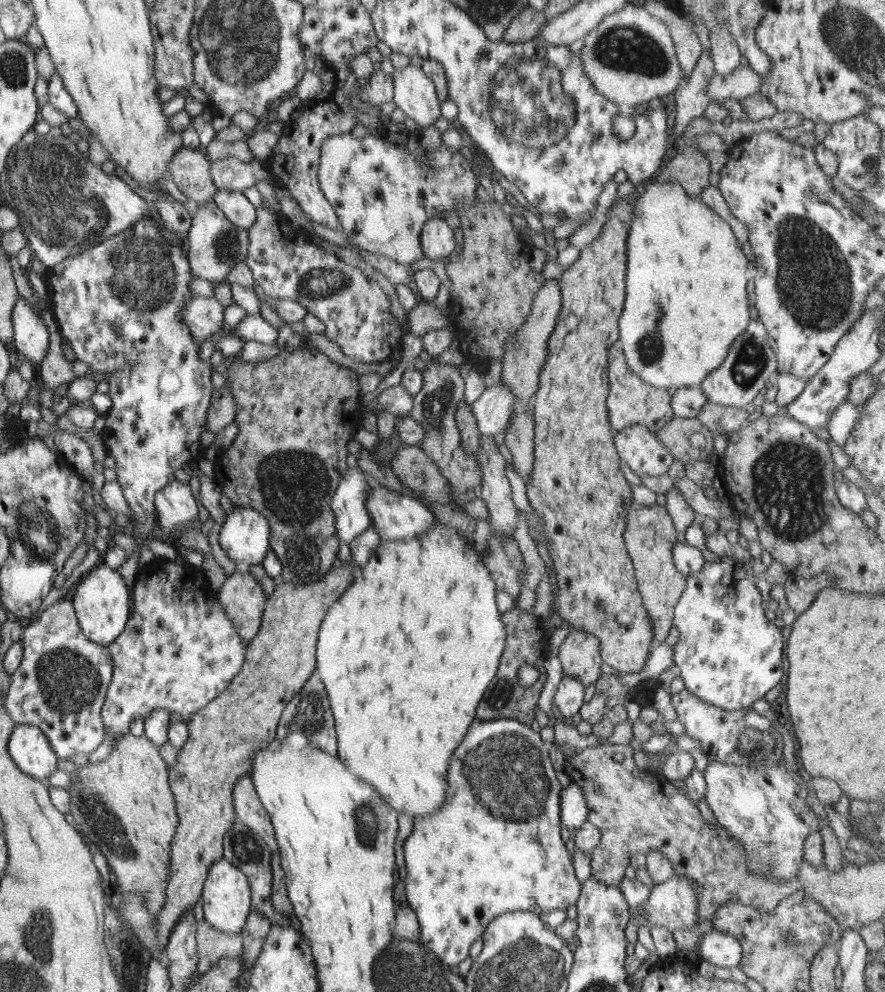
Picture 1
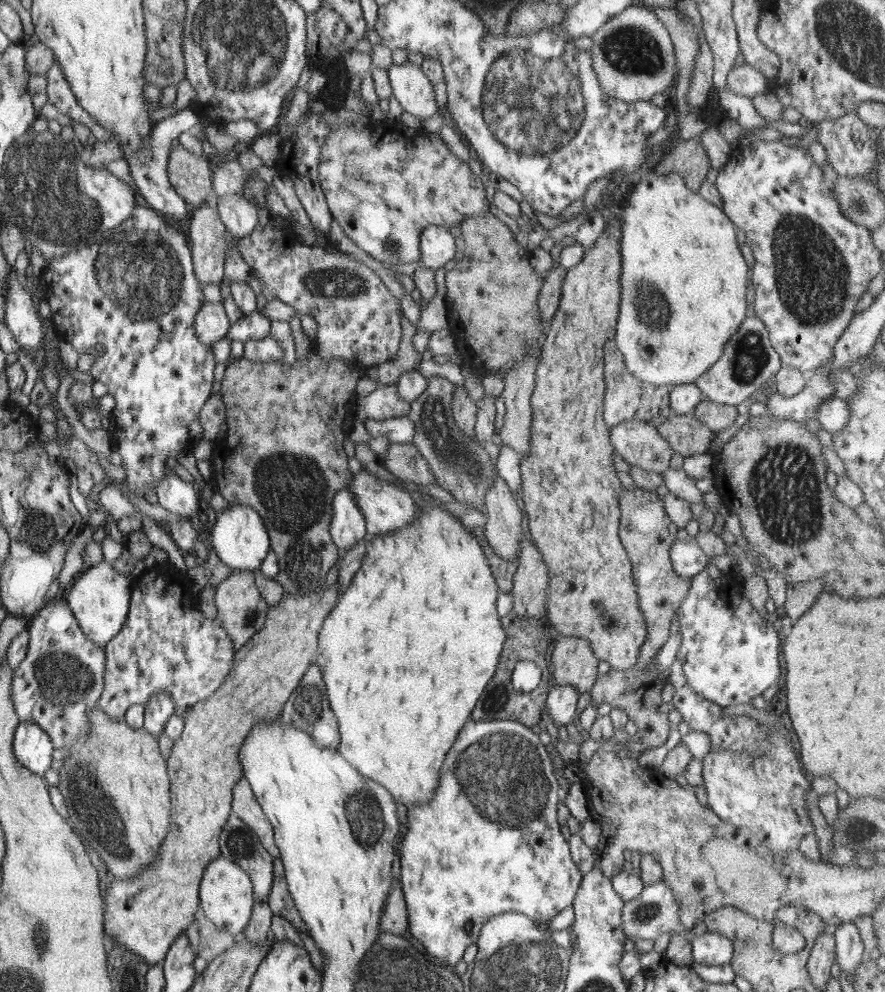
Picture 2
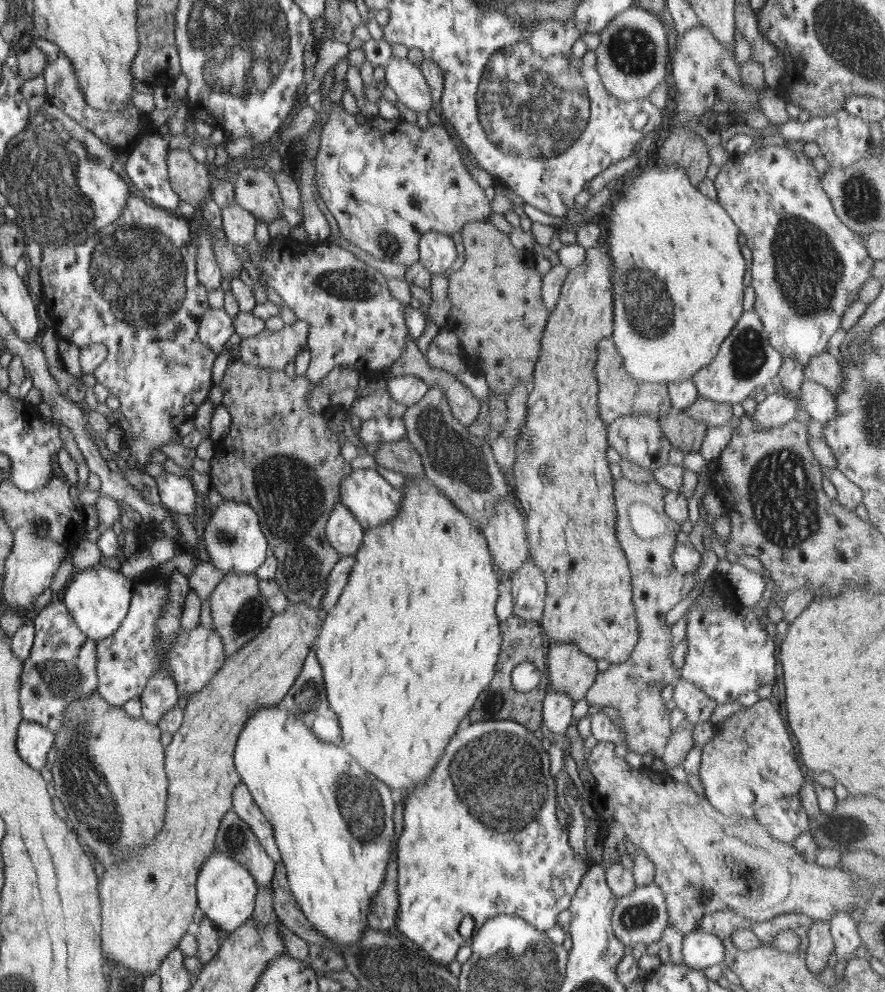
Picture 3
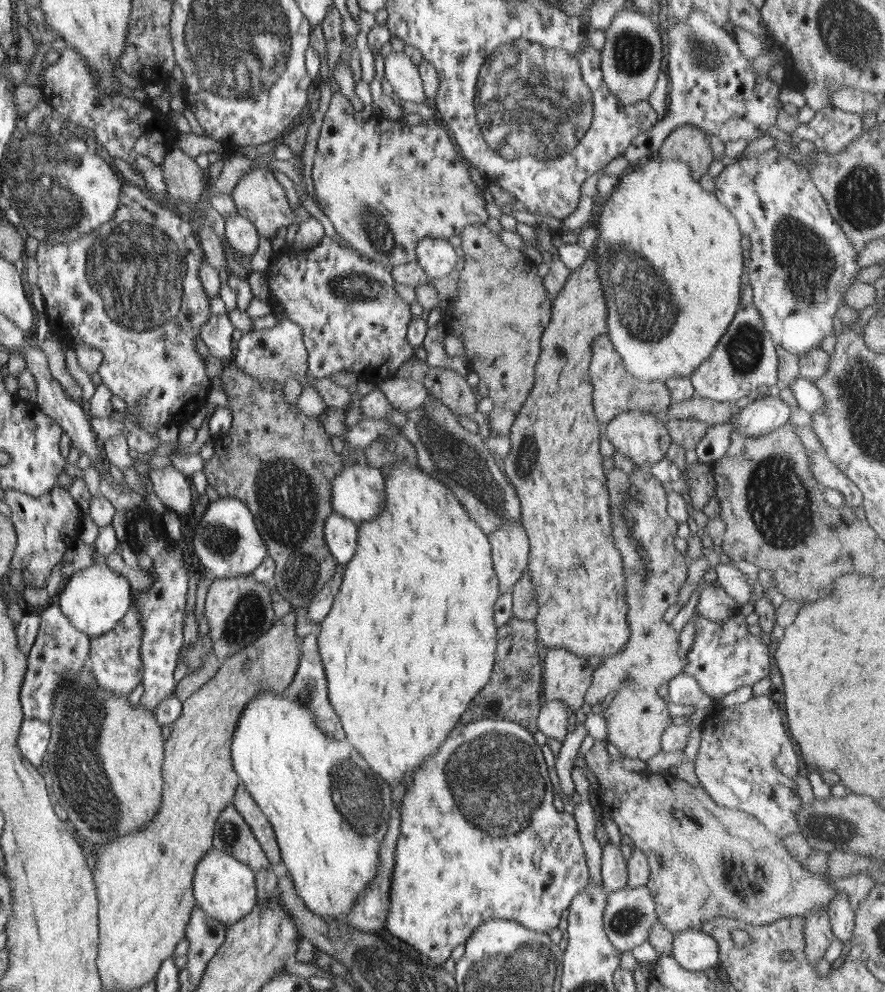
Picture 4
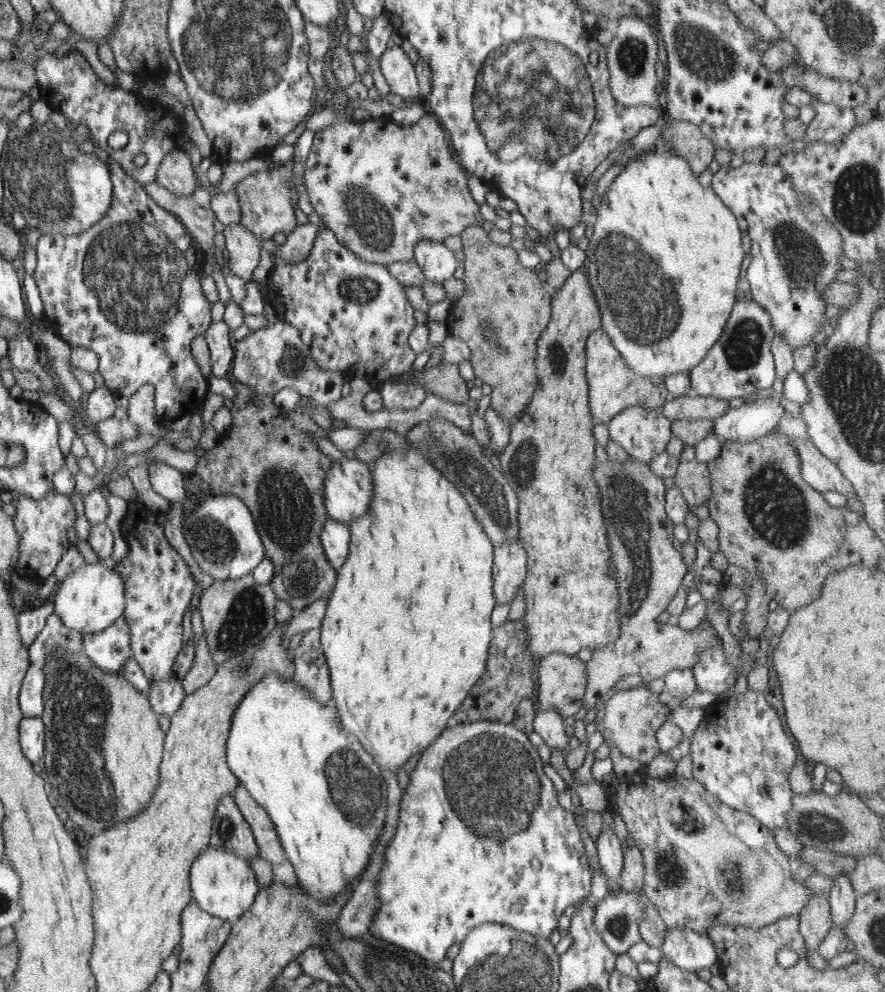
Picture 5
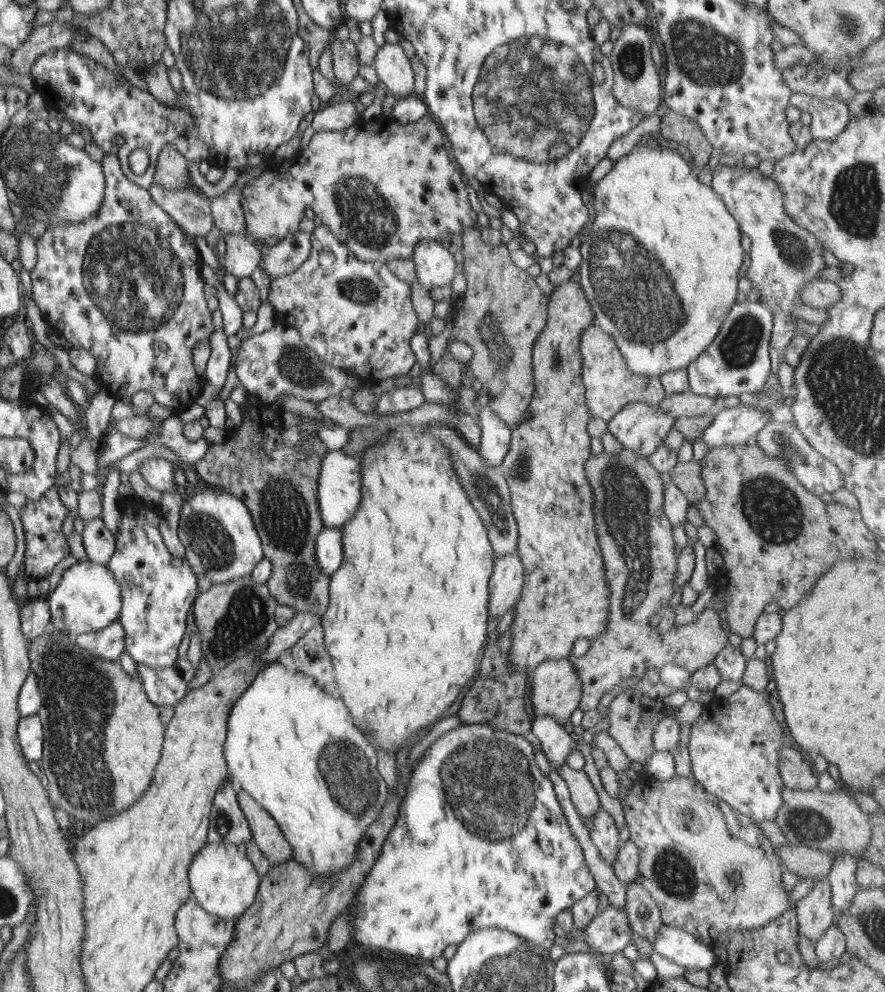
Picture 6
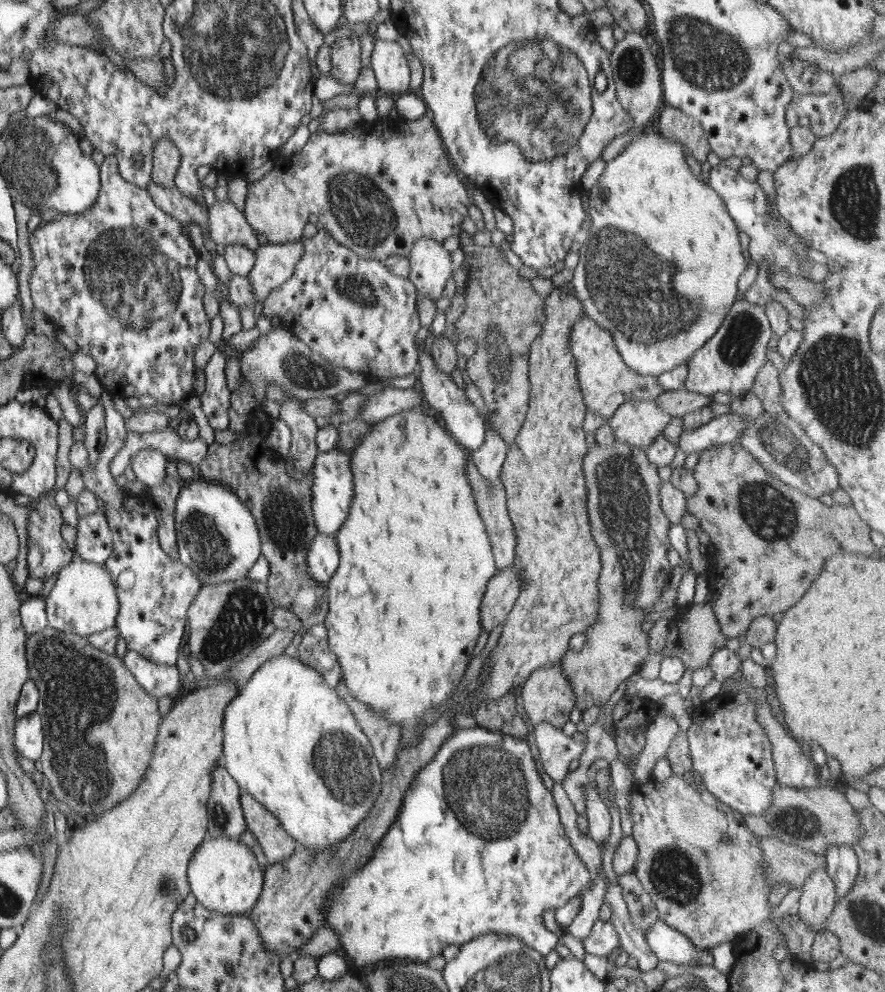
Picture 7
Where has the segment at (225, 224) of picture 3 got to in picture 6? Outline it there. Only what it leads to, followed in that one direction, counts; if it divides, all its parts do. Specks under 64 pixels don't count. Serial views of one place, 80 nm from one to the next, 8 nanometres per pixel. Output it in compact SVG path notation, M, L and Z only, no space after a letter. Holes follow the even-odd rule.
M228 234L225 239L225 270L238 278L250 277L261 263L260 245L247 234Z

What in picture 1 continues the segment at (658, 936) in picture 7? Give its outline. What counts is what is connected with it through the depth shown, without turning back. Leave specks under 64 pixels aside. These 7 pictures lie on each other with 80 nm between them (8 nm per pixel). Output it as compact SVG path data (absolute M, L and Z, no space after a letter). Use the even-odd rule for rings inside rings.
M718 930L702 935L698 946L700 960L706 960L713 966L736 968L743 957L740 941Z

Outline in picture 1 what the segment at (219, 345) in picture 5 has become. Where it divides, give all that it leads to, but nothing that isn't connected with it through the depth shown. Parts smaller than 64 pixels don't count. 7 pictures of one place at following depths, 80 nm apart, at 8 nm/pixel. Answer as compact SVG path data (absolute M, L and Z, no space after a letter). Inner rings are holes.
M194 295L189 301L182 312L182 319L184 319L184 325L197 339L202 340L226 325L225 308L216 297Z

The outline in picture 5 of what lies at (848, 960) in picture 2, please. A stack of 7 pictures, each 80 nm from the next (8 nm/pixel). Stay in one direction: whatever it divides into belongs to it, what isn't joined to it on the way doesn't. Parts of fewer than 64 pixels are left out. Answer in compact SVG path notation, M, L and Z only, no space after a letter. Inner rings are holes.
M841 874L833 879L834 884L829 896L831 917L833 926L839 926L844 930L845 924L853 917L857 896L848 874Z

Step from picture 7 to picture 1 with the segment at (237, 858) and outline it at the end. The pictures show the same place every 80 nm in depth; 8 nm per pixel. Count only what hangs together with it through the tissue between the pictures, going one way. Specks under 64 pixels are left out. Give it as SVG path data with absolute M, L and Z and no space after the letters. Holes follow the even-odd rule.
M224 858L217 860L209 868L201 897L206 922L222 933L242 933L251 912L251 888L247 876L237 866Z

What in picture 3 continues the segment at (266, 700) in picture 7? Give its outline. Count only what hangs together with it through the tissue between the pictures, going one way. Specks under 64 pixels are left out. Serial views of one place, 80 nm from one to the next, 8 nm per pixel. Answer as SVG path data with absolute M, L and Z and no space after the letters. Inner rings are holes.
M262 706L242 728L234 749L241 782L273 826L287 881L307 921L333 946L352 946L366 933L371 904L386 876L394 834L391 789L350 758L342 744L322 742L286 706Z

